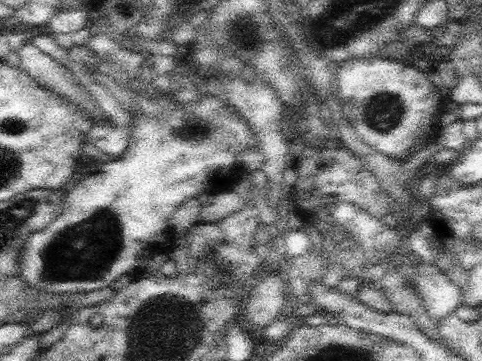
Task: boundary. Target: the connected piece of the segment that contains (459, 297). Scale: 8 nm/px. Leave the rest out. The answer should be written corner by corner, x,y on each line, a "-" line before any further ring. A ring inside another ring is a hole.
418,262
416,267
420,275
413,284
414,288
421,294
430,320
438,326
462,306
464,294
437,265

